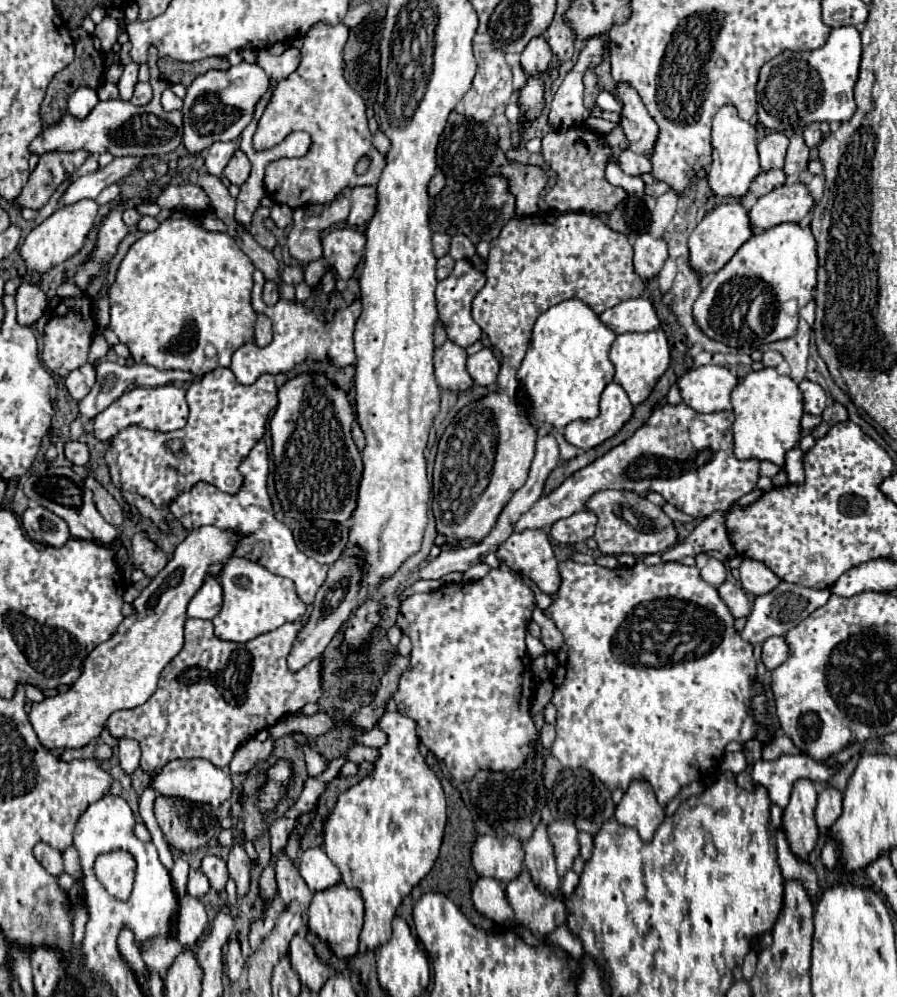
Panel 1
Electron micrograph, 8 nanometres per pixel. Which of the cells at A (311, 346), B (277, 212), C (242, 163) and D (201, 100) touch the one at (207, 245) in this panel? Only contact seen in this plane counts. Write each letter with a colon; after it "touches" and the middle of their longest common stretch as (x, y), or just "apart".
A: touches (251, 293)
B: apart
C: apart
D: apart

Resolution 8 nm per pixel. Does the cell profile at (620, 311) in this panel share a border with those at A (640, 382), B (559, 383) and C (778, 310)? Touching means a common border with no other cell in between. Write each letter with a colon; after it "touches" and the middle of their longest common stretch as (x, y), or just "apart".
A: touches (638, 332)
B: touches (606, 325)
C: apart

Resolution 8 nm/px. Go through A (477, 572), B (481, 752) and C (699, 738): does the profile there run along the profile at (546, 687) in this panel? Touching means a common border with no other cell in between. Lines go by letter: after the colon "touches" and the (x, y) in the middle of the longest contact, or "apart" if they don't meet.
A: apart
B: touches (530, 712)
C: touches (553, 688)

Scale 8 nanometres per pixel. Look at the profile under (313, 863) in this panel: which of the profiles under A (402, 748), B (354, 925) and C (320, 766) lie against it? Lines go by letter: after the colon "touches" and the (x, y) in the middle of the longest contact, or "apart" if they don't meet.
A: touches (332, 862)
B: touches (327, 887)
C: apart

